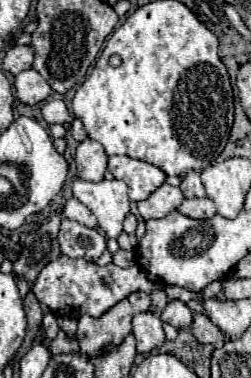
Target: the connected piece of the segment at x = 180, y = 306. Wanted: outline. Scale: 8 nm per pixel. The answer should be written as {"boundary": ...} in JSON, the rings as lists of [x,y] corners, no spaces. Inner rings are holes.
{"boundary":[[[170,301],[162,311],[160,319],[176,329],[186,329],[192,325],[192,311],[182,301]]]}

